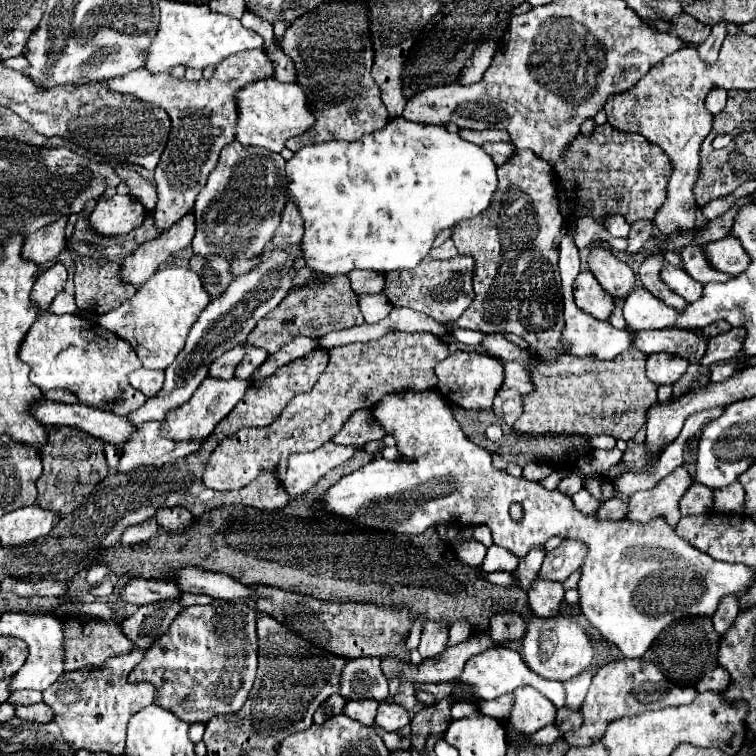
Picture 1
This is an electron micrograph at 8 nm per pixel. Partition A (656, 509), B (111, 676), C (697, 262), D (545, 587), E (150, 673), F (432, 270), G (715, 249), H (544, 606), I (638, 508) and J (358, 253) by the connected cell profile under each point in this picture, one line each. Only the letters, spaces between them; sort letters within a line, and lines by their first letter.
A I
B
C
D H
E
F
G
J

